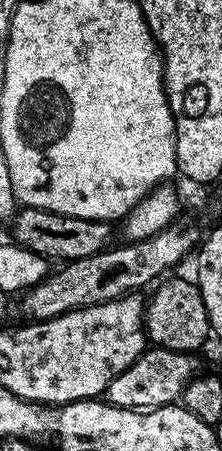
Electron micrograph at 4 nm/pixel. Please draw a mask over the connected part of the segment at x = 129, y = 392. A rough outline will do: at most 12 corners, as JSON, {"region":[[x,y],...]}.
{"region":[[147,348],[106,388],[121,409],[175,404],[197,356]]}

